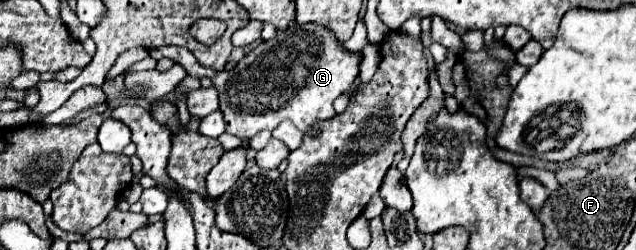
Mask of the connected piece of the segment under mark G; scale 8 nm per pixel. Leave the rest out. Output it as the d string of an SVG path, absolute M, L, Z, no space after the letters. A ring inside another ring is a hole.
M320 23L296 25L278 31L276 37L260 41L228 73L202 67L184 47L160 47L150 51L150 55L154 59L174 59L192 77L210 77L220 95L220 111L224 113L226 133L248 139L264 129L274 131L284 119L290 119L300 131L308 131L318 119L334 117L336 111L332 103L336 97L350 91L362 63L360 53L348 51L336 35Z

